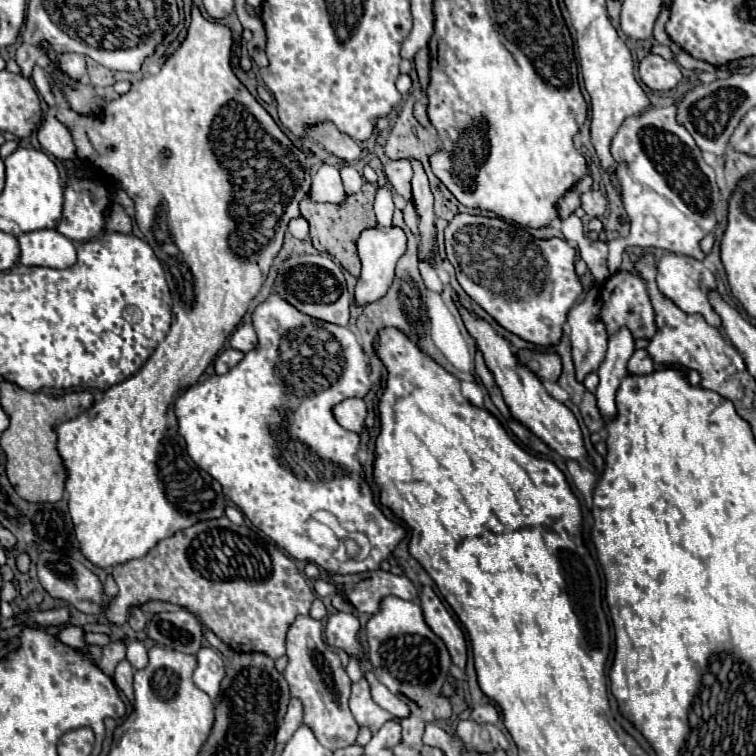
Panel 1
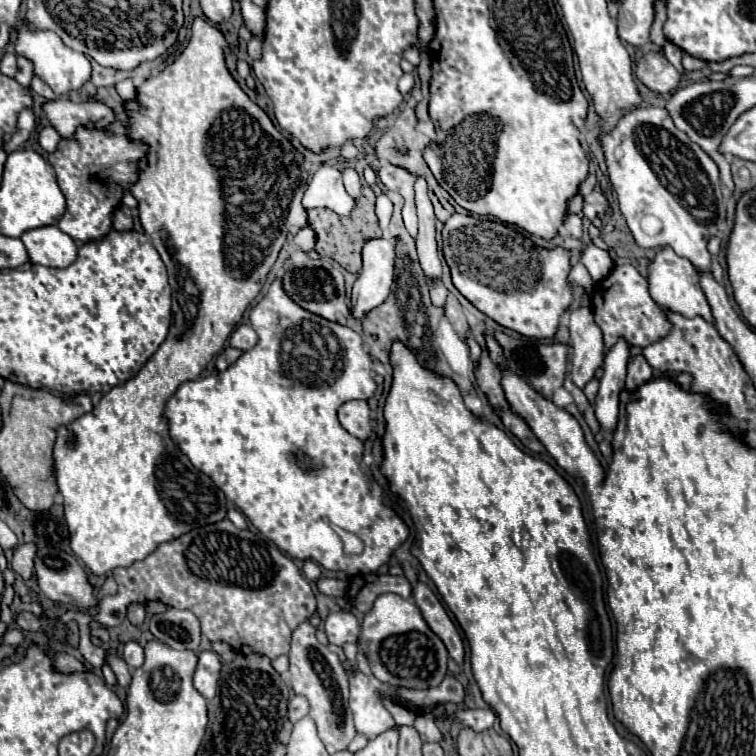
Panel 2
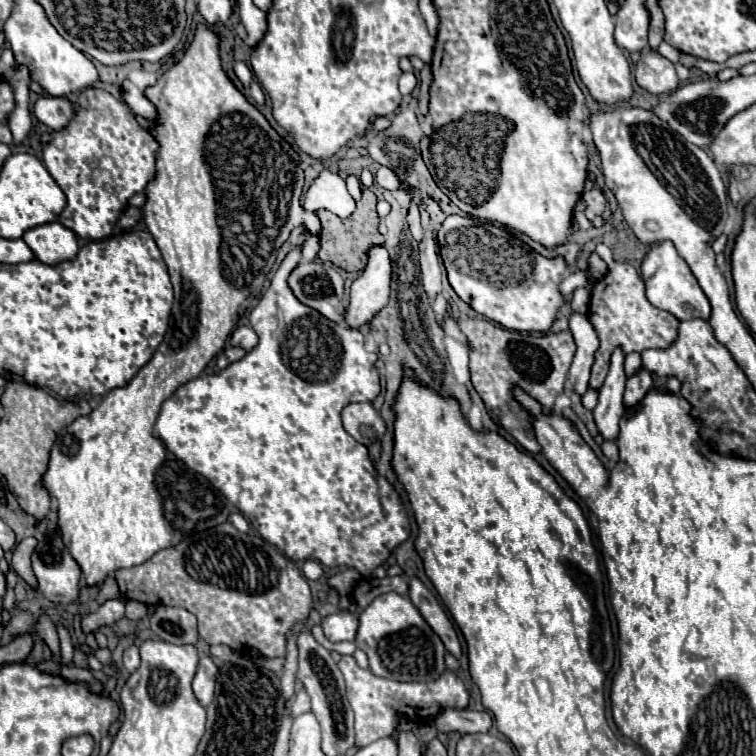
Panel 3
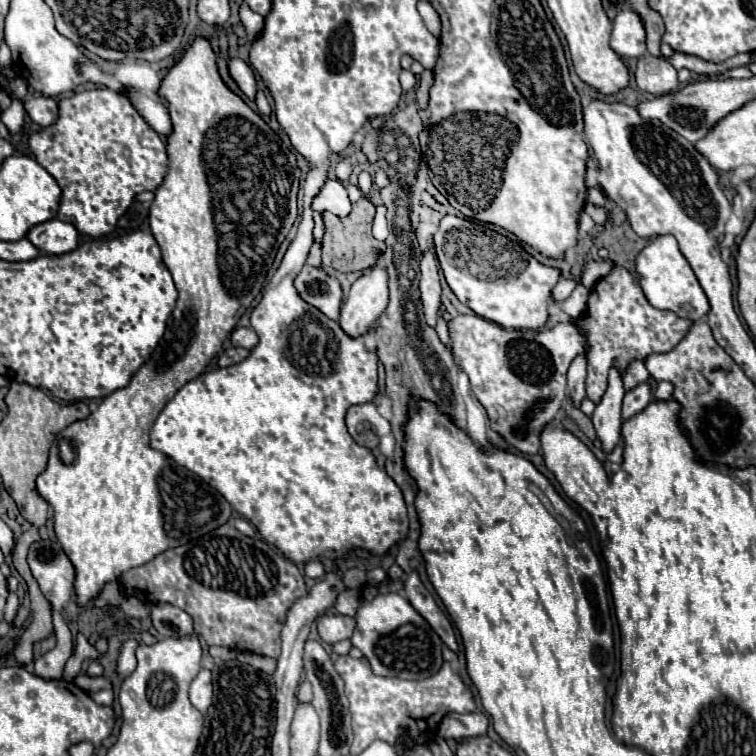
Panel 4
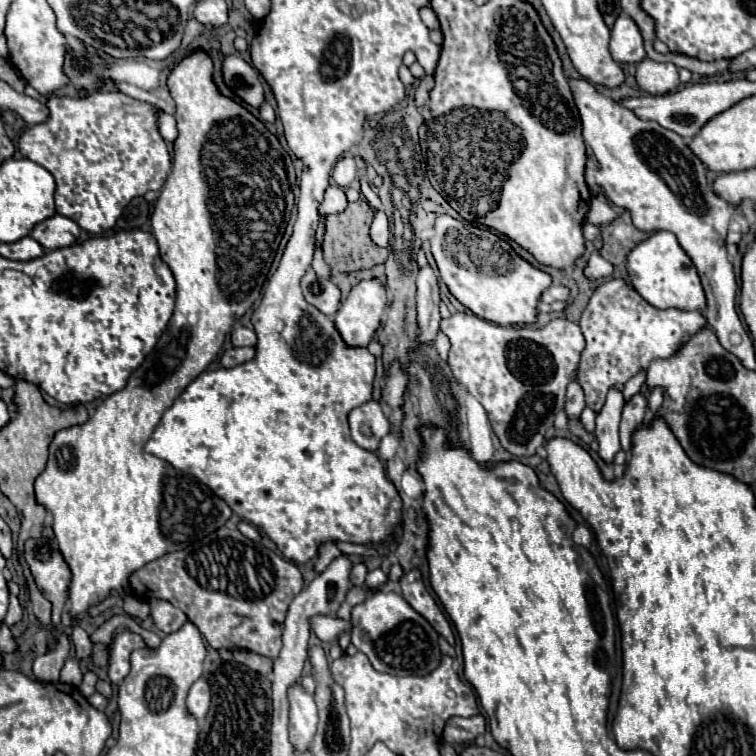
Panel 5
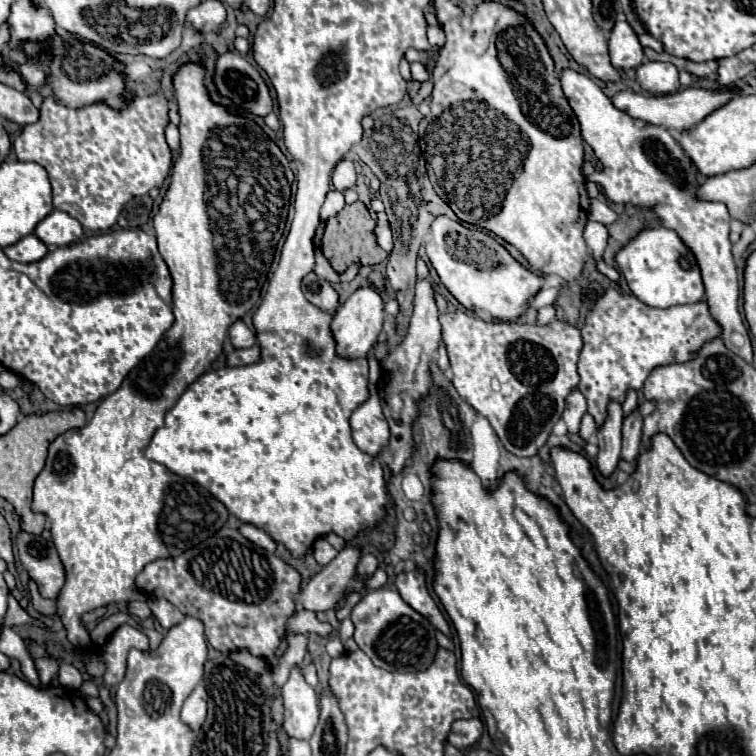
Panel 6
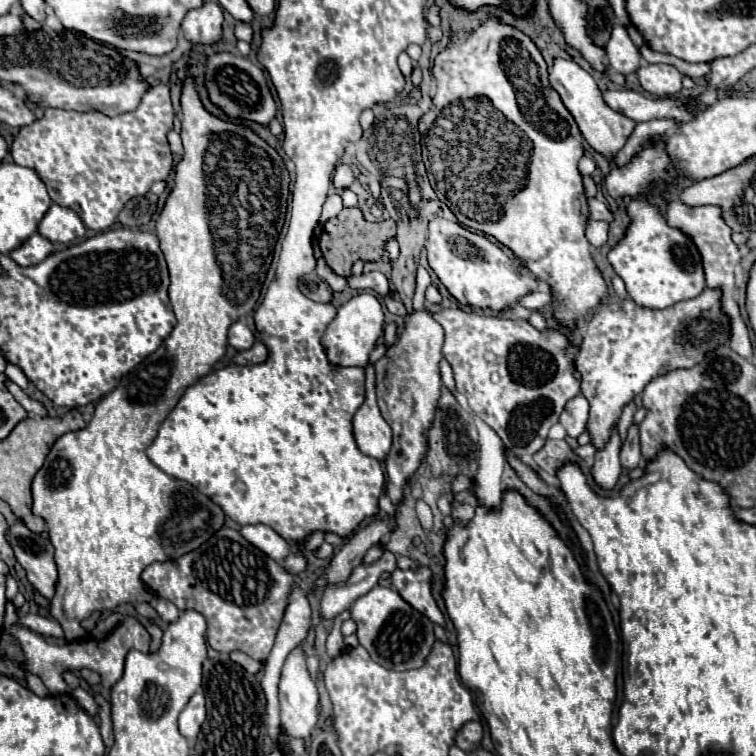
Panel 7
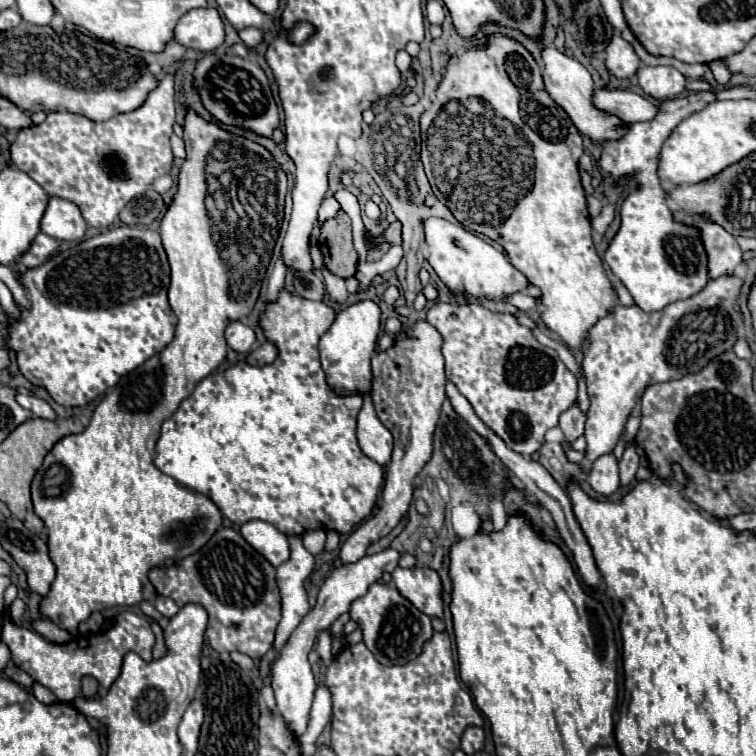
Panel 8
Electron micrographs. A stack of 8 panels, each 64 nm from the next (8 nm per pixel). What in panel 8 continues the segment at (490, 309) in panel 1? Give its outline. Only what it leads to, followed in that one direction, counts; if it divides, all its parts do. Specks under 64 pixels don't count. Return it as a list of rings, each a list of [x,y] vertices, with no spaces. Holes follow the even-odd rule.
[[[426,218],[424,220],[424,234],[430,252],[430,266],[436,270],[440,280],[454,292],[454,294],[472,294],[478,298],[496,296],[506,298],[518,290],[528,288],[526,276],[520,274],[506,258],[504,252],[496,250],[492,244],[484,242],[476,234],[464,230],[460,224],[452,224],[442,218]]]

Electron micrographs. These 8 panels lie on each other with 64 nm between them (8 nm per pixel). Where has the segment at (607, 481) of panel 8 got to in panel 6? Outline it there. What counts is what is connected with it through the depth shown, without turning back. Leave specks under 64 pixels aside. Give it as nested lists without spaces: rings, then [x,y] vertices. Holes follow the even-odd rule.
[[[610,406],[610,418],[598,434],[598,456],[596,466],[602,476],[610,476],[620,460],[620,442],[622,442],[622,406]]]

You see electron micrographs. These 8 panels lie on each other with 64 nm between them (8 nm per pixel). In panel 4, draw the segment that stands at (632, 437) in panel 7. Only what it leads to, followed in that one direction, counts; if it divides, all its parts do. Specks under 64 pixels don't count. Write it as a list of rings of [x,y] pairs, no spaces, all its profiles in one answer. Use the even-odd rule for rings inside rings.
[[[644,382],[640,386],[636,386],[634,390],[626,392],[624,396],[624,406],[622,406],[622,422],[640,414],[652,400],[652,392],[650,392],[650,386]]]

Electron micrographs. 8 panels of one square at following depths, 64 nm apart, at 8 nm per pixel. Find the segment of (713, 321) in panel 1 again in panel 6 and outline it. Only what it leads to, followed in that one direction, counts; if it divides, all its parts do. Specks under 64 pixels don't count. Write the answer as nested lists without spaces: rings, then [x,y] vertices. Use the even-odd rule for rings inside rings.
[[[664,226],[640,230],[620,252],[616,252],[614,260],[630,292],[648,306],[670,308],[704,298],[704,284],[698,262],[674,230],[666,230]]]

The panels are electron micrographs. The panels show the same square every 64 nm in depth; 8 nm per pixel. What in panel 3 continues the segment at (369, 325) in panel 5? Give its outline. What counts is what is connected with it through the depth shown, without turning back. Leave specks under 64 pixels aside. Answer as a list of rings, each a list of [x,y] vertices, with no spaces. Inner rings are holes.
[[[374,246],[368,254],[368,266],[354,280],[350,304],[346,308],[346,326],[360,328],[368,324],[386,304],[390,294],[390,258],[384,246]]]

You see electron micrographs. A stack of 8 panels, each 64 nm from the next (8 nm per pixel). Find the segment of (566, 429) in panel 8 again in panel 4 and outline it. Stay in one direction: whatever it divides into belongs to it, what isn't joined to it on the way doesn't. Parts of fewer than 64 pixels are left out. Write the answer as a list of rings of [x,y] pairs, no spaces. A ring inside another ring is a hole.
[[[578,356],[570,370],[568,370],[568,398],[572,400],[572,404],[578,408],[580,402],[586,398],[586,390],[584,390],[584,378],[586,378],[586,358]]]

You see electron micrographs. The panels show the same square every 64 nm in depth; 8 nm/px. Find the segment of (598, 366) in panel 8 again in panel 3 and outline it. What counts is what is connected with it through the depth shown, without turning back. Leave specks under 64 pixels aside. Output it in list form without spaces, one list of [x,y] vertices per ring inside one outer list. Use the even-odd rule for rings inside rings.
[[[597,245],[596,253],[608,264],[608,272],[600,280],[596,280],[596,284],[592,286],[592,298],[590,298],[590,308],[588,308],[588,320],[594,326],[598,340],[600,340],[600,348],[594,354],[590,388],[600,390],[600,386],[604,384],[606,372],[608,372],[610,354],[616,348],[622,348],[624,354],[644,352],[648,348],[664,350],[676,340],[680,320],[666,310],[654,308],[648,302],[644,294],[644,282],[638,270],[634,270],[630,264],[614,262],[611,250],[607,252],[605,245]]]

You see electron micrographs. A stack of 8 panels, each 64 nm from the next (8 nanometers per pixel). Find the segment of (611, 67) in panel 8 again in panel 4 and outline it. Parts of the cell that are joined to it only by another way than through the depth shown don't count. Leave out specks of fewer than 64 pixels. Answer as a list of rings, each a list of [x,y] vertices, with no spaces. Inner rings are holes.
[[[624,10],[614,18],[610,48],[620,58],[640,58],[646,54],[646,32],[644,26],[632,10]]]

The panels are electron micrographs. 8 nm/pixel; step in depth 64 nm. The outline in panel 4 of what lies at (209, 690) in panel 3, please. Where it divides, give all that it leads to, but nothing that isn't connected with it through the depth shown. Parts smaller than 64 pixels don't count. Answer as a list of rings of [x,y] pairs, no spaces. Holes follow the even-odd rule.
[[[200,670],[200,674],[190,684],[190,702],[196,710],[206,714],[212,702],[212,676],[210,670]]]

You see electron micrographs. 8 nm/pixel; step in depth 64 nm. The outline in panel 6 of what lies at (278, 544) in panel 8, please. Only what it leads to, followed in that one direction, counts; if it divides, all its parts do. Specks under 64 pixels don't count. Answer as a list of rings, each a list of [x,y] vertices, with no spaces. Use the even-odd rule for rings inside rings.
[[[242,524],[242,526],[240,526],[240,534],[242,534],[244,538],[248,538],[250,542],[262,546],[262,548],[268,550],[268,552],[276,552],[276,548],[278,548],[278,542],[276,542],[266,530],[256,528],[256,526],[252,526],[252,524]]]

